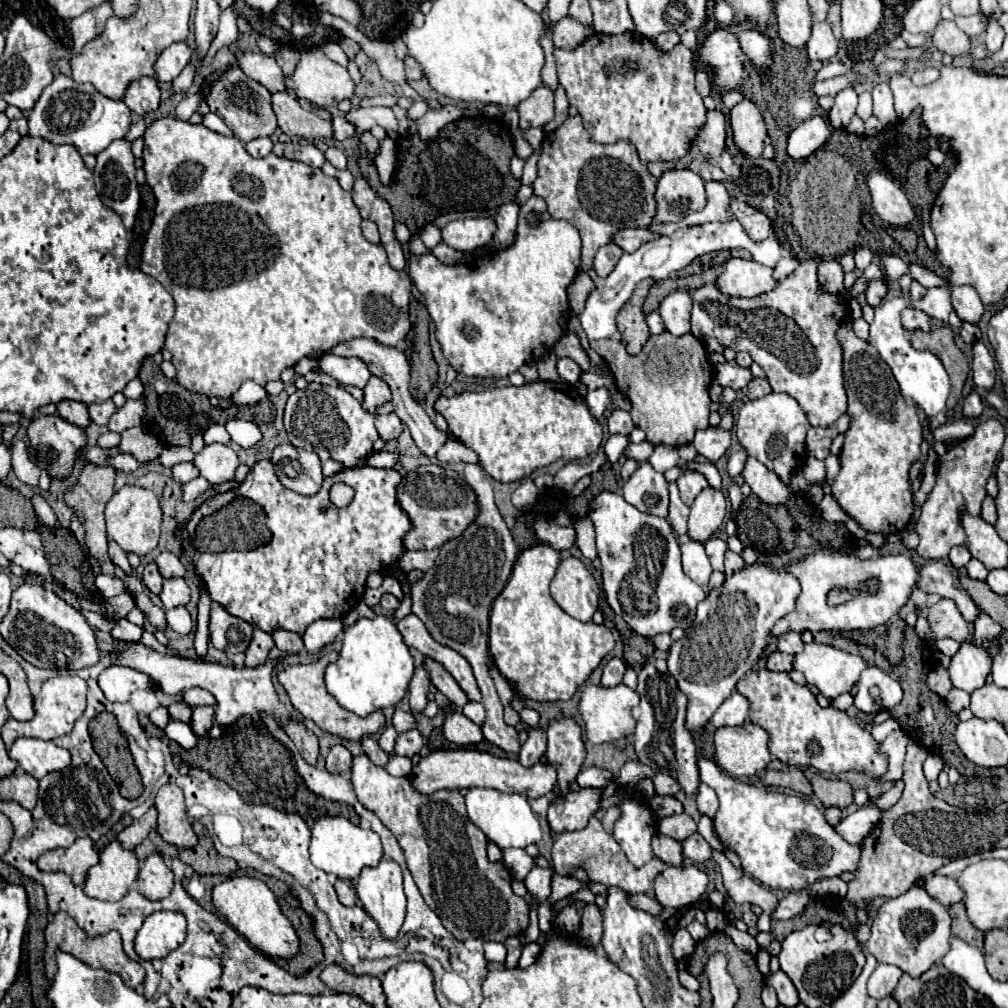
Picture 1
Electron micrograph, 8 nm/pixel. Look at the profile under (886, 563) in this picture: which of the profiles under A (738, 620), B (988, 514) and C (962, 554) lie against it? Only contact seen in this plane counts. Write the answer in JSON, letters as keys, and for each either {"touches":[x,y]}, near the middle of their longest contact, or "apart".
{"A":{"touches":[795,599]},"B":"apart","C":"apart"}

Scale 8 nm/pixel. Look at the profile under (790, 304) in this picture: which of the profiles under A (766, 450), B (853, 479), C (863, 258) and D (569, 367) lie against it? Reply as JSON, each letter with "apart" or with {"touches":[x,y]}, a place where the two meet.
{"A":{"touches":[797,404]},"B":{"touches":[842,363]},"C":"apart","D":"apart"}

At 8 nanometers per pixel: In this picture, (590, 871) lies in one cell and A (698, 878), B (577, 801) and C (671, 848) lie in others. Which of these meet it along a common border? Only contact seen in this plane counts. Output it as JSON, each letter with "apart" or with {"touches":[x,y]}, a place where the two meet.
{"A":{"touches":[655,877]},"B":{"touches":[577,829]},"C":{"touches":[660,860]}}

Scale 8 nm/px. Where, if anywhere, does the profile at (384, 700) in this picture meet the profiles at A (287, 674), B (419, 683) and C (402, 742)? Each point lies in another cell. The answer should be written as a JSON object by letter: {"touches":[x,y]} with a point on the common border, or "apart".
{"A":{"touches":[335,697]},"B":{"touches":[409,681]},"C":"apart"}

